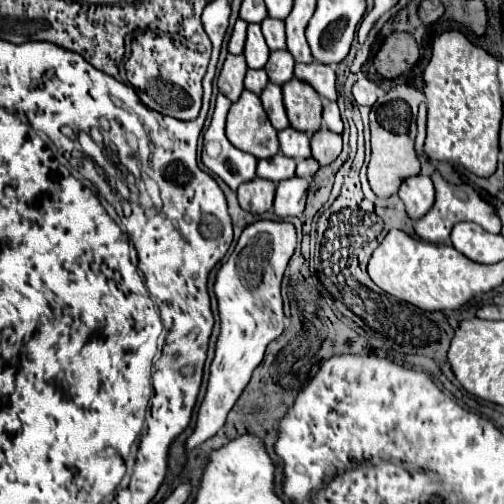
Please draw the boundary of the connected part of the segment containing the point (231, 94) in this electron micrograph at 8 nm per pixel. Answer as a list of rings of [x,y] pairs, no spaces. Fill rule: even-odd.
[[[227,55],[223,69],[219,73],[219,79],[217,79],[219,93],[223,93],[227,99],[231,99],[235,103],[243,93],[245,73],[247,73],[245,57],[243,55]]]

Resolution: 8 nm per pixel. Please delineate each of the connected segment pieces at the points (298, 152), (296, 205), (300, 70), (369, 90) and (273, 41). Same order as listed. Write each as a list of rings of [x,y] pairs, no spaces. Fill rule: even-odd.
[[[291,127],[279,131],[279,147],[285,157],[293,157],[295,161],[311,157],[311,147],[309,147],[309,137],[305,133],[299,133]]]
[[[291,177],[287,181],[281,181],[277,185],[273,213],[279,219],[299,217],[303,213],[303,209],[305,209],[307,187],[309,187],[309,179],[301,179],[301,177]]]
[[[301,63],[295,65],[295,77],[309,83],[321,97],[329,99],[329,101],[337,101],[337,91],[335,91],[335,71],[329,65],[323,63]]]
[[[359,79],[355,85],[353,85],[353,97],[359,105],[367,105],[371,107],[375,101],[377,101],[377,85],[369,79]]]
[[[267,17],[261,23],[261,31],[263,31],[263,37],[267,41],[267,47],[271,51],[285,49],[285,23],[283,21],[277,21],[277,19]]]

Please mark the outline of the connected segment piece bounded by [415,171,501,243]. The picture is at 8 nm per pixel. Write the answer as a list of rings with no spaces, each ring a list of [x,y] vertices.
[[[437,171],[431,175],[431,179],[433,179],[433,185],[435,185],[435,191],[437,191],[435,205],[431,207],[431,211],[425,217],[421,217],[415,223],[415,233],[423,241],[429,241],[429,243],[447,243],[453,225],[459,223],[459,221],[473,221],[473,223],[481,225],[483,229],[487,229],[489,233],[499,233],[501,231],[501,221],[499,221],[497,209],[489,201],[479,197],[479,193],[475,193],[469,185],[451,185]]]

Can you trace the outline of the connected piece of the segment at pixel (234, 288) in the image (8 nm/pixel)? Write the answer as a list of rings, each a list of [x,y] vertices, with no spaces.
[[[257,221],[243,229],[233,255],[217,271],[213,289],[219,303],[221,335],[211,363],[207,395],[199,407],[201,415],[197,417],[197,427],[185,441],[187,453],[213,437],[225,425],[227,413],[247,387],[253,369],[263,361],[267,345],[283,333],[283,301],[279,287],[295,245],[297,233],[291,223]]]

